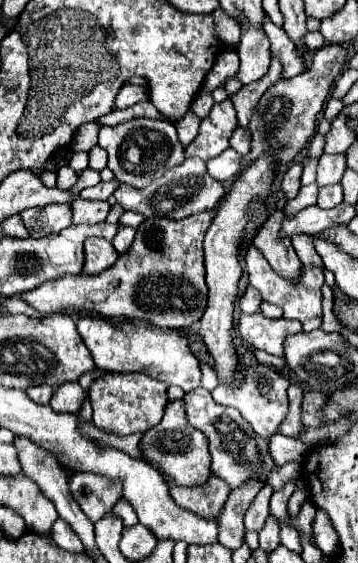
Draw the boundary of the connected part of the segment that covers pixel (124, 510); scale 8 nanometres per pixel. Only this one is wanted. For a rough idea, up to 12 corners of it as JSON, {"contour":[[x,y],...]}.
{"contour":[[124,499],[112,507],[126,529],[138,523],[134,509]]}

